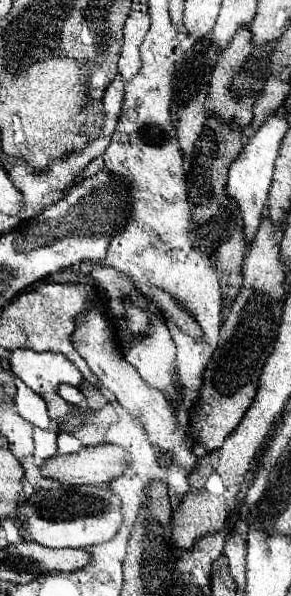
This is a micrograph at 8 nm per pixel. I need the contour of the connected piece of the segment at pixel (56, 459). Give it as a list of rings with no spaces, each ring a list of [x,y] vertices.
[[[82,446],[72,454],[56,454],[40,466],[42,476],[62,484],[104,486],[114,476],[122,474],[126,454],[118,446]]]

